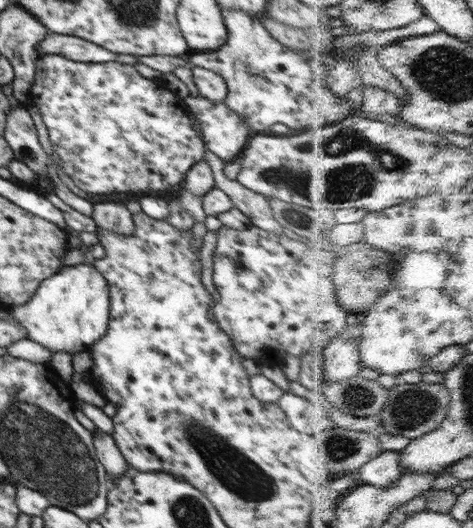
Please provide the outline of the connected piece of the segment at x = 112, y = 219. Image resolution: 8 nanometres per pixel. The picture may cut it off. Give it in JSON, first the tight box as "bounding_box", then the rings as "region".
{"bounding_box":[91,202,133,235],"region":[[[102,202],[94,205],[91,218],[96,222],[98,230],[110,230],[122,235],[133,232],[133,221],[130,210],[118,202]]]}

